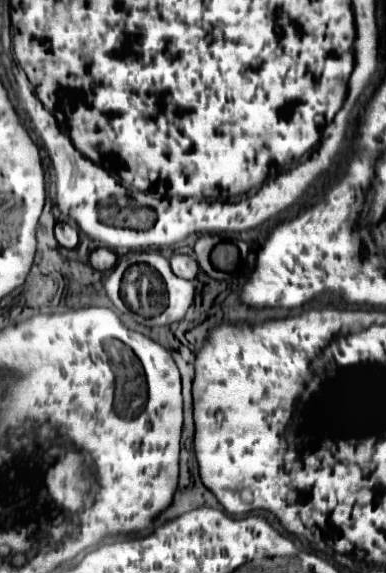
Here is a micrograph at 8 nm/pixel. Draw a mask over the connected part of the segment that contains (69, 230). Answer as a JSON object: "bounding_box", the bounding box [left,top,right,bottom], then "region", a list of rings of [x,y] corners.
{"bounding_box":[55,222,79,248],"region":[[[59,222],[55,226],[55,238],[63,248],[75,248],[77,242],[79,242],[77,230],[71,224],[65,224],[65,222]]]}

